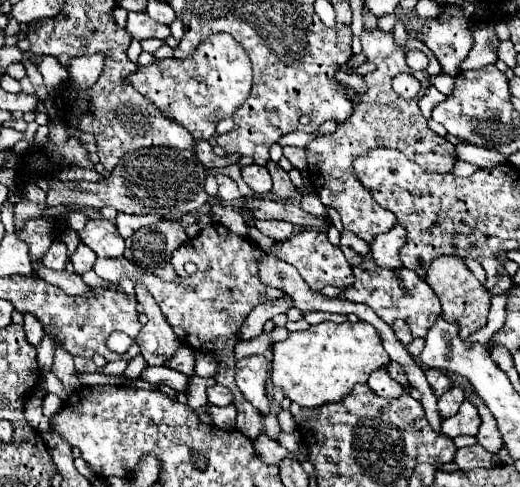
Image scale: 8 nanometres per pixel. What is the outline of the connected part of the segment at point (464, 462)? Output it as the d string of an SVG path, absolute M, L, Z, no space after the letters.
M480 444L472 448L458 448L454 456L454 464L460 470L470 470L470 468L492 468L498 464L498 456L486 452Z

